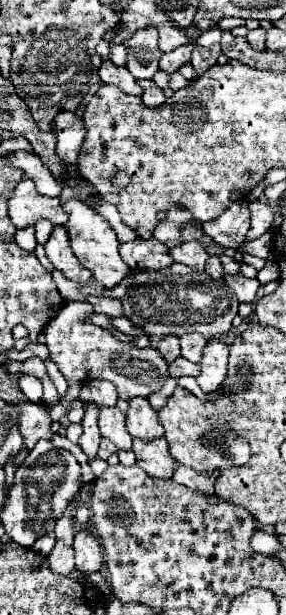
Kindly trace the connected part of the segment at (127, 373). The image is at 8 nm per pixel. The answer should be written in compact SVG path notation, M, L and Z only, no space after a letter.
M65 303L65 309L61 309L61 313L43 331L51 361L59 367L69 387L83 385L91 379L105 379L117 387L119 399L123 401L139 395L149 397L151 393L159 391L169 377L169 365L161 357L161 353L153 347L139 349L135 343L115 339L109 331L89 321L91 313L93 305L89 303Z

